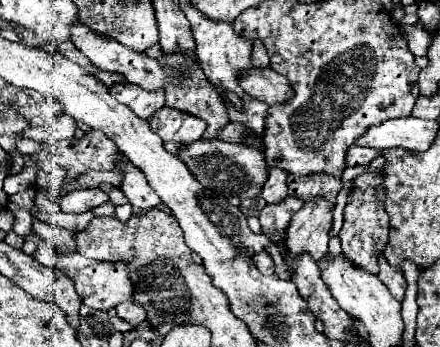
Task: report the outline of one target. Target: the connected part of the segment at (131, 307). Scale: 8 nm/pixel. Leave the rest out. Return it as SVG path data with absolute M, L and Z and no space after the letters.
M131 300L119 304L115 310L117 310L117 316L119 316L121 320L129 322L133 328L139 326L139 324L145 320L145 310L143 310L139 304L131 304Z

